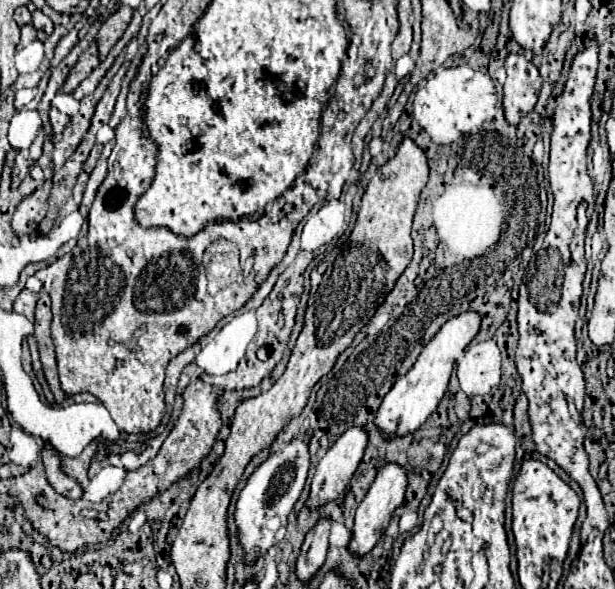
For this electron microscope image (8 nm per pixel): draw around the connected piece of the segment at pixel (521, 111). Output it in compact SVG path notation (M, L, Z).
M509 54L505 58L507 80L503 84L503 108L509 124L517 124L529 114L539 98L541 76L537 66L523 54Z

